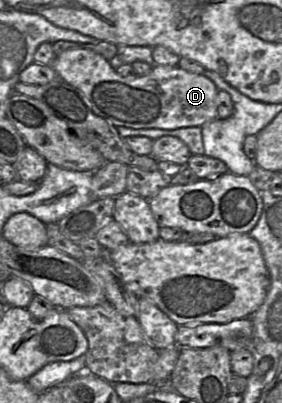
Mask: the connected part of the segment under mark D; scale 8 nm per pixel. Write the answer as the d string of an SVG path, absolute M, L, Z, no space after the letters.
M85 48L66 50L50 65L58 77L83 94L93 113L116 128L173 130L201 127L218 117L218 88L204 74L192 73L178 66L154 65L147 75L123 77L102 55Z

